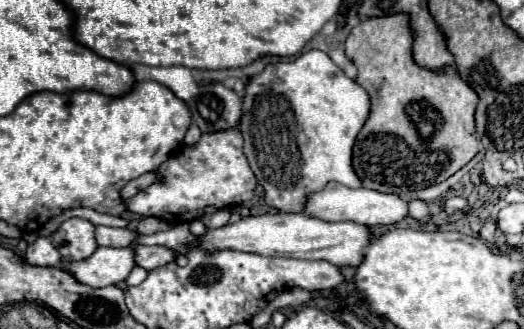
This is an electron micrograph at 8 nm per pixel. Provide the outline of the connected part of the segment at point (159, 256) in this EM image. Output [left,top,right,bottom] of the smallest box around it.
[131,244,175,270]

